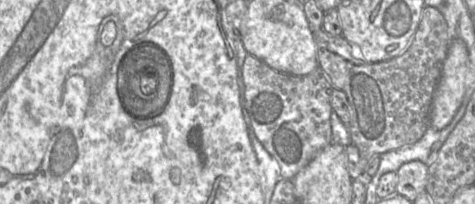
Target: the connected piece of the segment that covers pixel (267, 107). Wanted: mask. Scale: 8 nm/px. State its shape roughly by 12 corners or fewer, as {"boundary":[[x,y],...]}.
{"boundary":[[247,54],[242,105],[292,180],[332,143],[334,87],[317,67]]}

